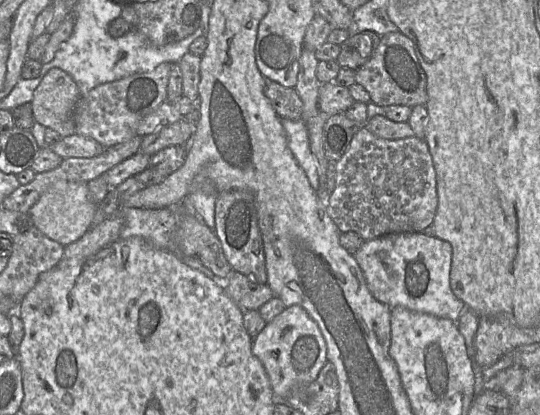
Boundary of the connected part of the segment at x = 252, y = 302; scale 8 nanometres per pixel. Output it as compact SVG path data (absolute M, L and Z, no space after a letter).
M232 271L225 283L225 291L243 311L259 310L274 297L268 284L260 284L236 271Z

